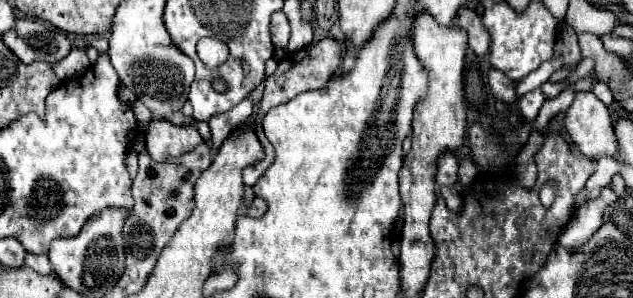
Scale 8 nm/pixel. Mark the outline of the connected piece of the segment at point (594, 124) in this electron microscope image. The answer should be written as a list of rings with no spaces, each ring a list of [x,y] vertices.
[[[577,92],[565,114],[571,142],[589,160],[617,154],[617,140],[607,106],[593,92]]]

